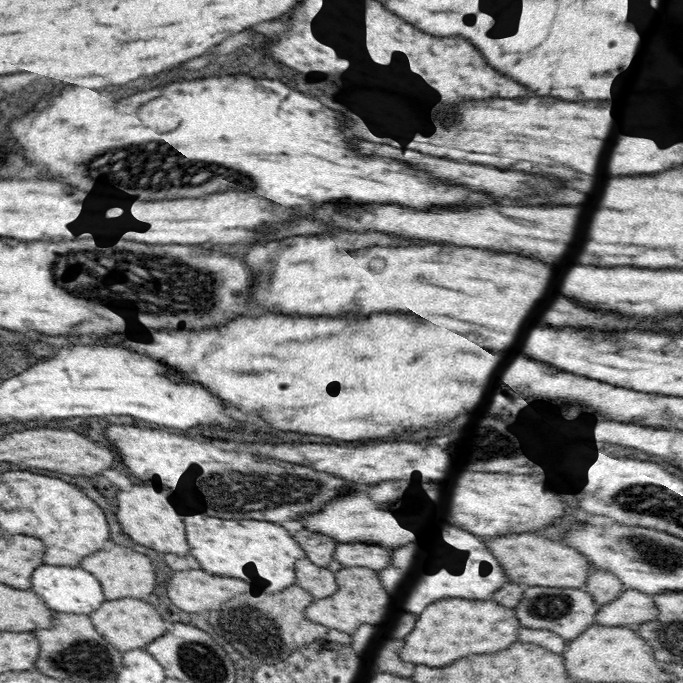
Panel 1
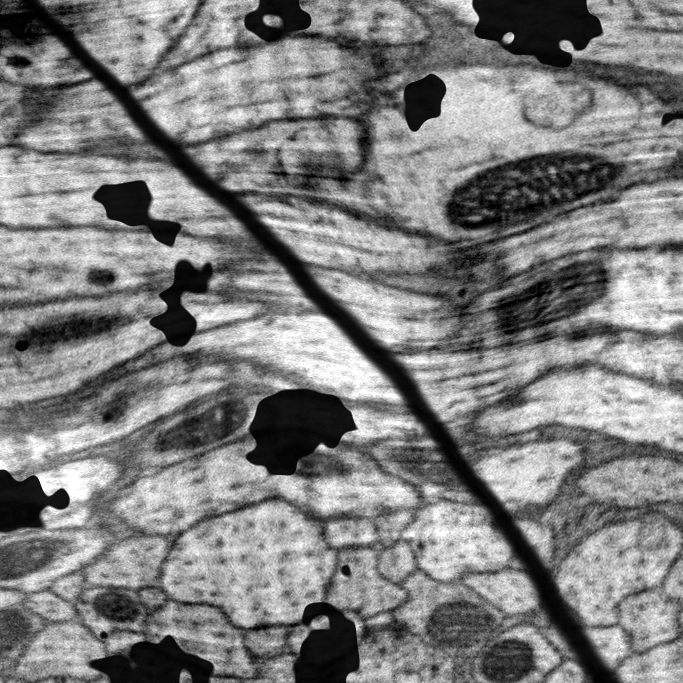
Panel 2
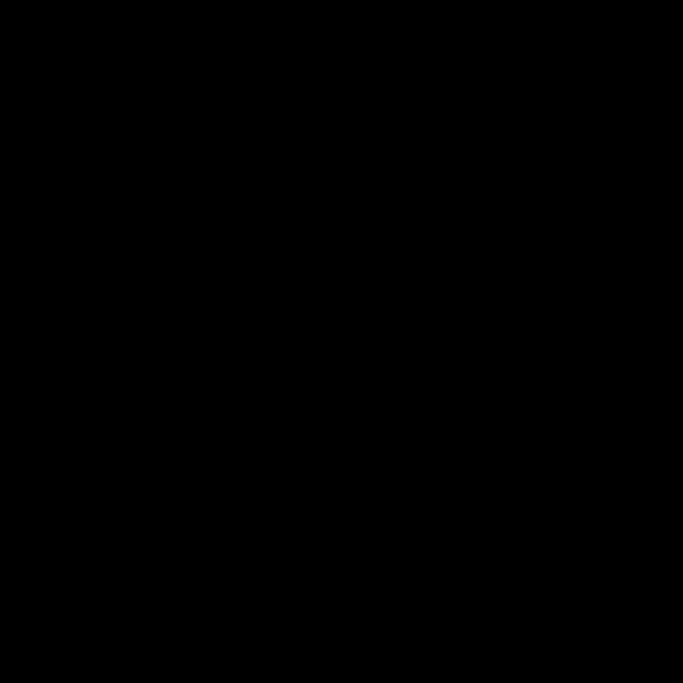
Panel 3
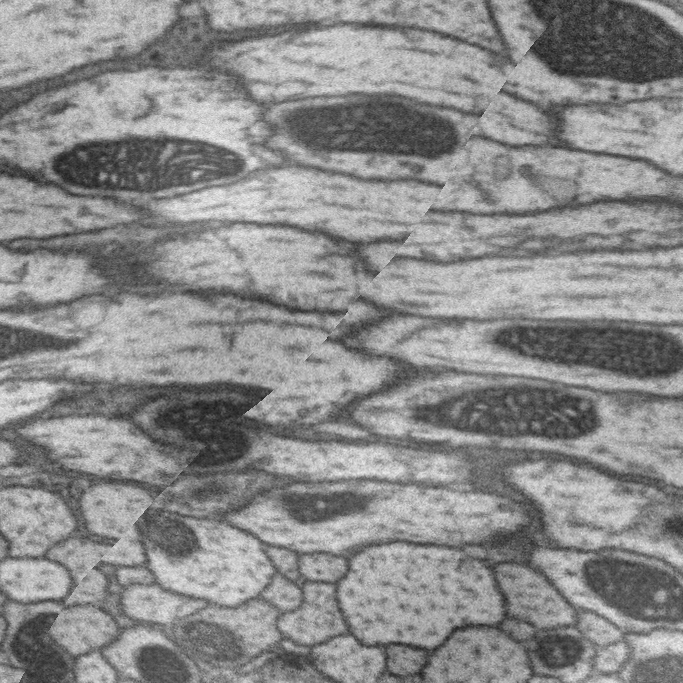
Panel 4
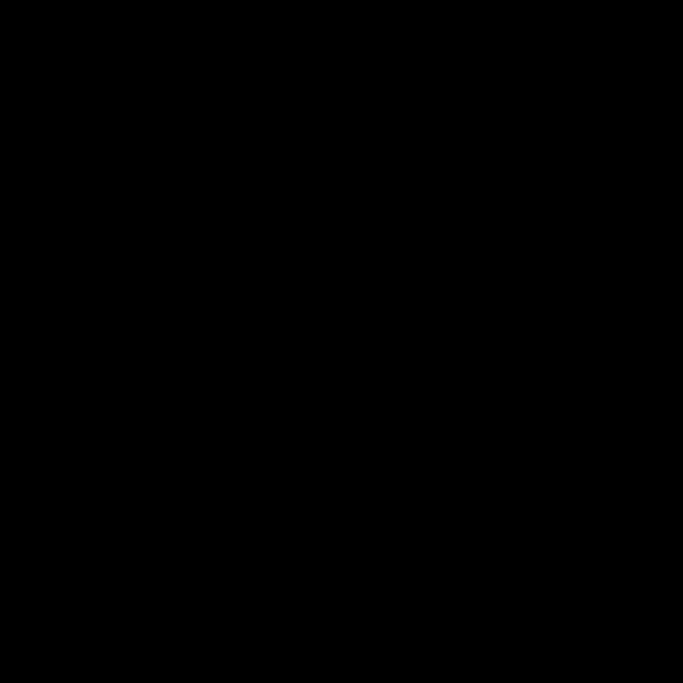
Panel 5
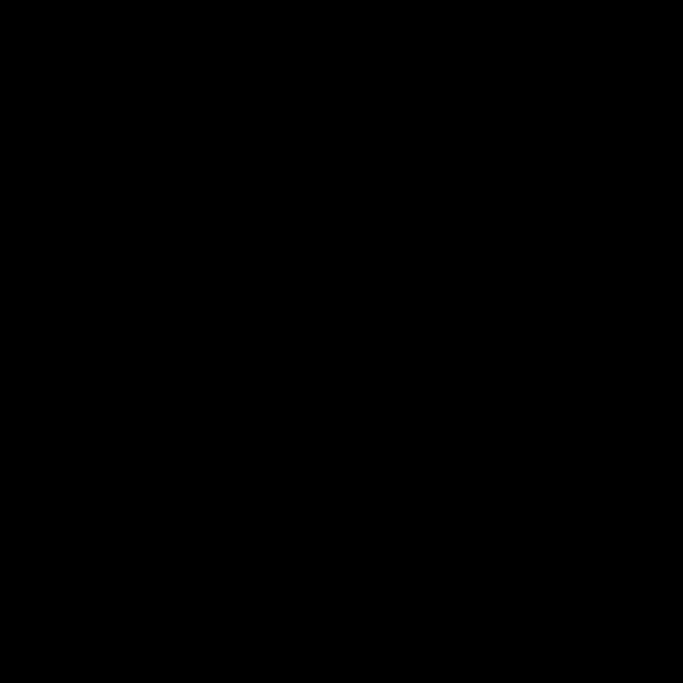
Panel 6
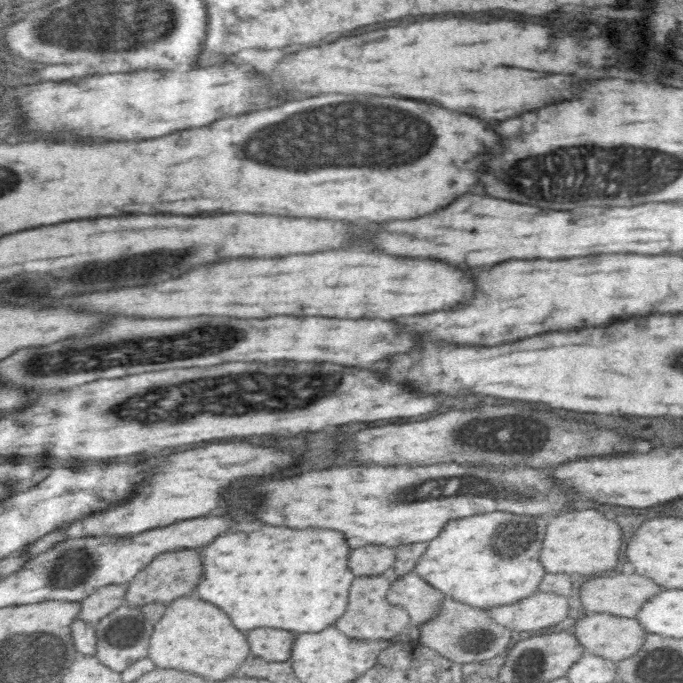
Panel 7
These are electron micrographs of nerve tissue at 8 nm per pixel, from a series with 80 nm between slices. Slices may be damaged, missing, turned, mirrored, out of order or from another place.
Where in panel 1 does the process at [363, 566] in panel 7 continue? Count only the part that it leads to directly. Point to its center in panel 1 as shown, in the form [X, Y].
[366, 555]

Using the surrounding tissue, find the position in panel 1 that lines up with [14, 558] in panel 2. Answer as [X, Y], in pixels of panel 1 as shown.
[647, 554]

